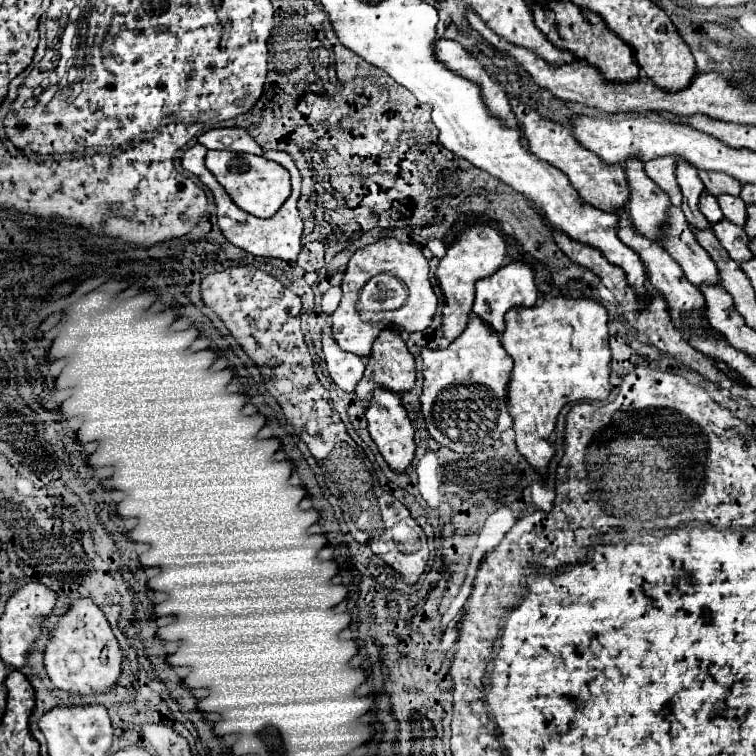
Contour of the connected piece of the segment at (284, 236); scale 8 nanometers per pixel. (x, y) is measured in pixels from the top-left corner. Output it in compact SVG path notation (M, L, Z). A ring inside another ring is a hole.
M245 130L243 134L243 140L247 140L247 152L251 154L257 154L257 156L265 156L267 160L273 160L277 164L281 164L289 174L291 174L291 196L285 200L285 204L279 208L279 212L267 220L263 218L255 218L247 212L241 212L239 206L235 206L235 202L229 198L229 194L223 190L223 186L219 184L205 184L211 192L213 192L213 198L215 198L215 204L217 204L217 222L219 222L219 228L223 232L223 236L237 248L253 254L253 256L267 256L267 258L279 258L279 260L297 260L299 252L301 252L301 232L303 232L303 222L301 222L301 216L299 216L299 210L297 210L297 200L299 200L299 190L301 190L301 174L295 166L295 162L291 160L291 156L287 152L277 152L277 150L261 150L261 146L249 136L249 132Z

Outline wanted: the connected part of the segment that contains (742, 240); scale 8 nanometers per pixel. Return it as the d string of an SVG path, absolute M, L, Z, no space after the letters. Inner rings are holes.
M723 218L721 222L713 224L713 232L715 232L717 240L721 242L721 246L727 250L727 254L737 264L747 262L747 260L753 258L753 254L749 250L749 236L745 234L745 230L741 226L735 226L727 218Z

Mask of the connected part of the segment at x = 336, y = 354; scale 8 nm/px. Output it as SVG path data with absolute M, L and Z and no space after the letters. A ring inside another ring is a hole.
M327 328L323 332L323 352L325 352L325 362L327 362L327 372L331 380L343 390L343 392L353 392L357 382L363 378L365 362L363 358L343 352L337 342L331 336L331 330Z

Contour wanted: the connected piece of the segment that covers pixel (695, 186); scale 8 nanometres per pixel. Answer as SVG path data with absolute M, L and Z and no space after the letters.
M677 158L675 174L677 174L677 184L681 188L681 194L683 194L681 210L685 212L687 222L699 230L711 228L711 224L703 218L703 214L699 210L699 196L705 188L703 188L703 182L701 182L697 170L693 170L693 166L689 166L689 162L681 162L681 158Z

